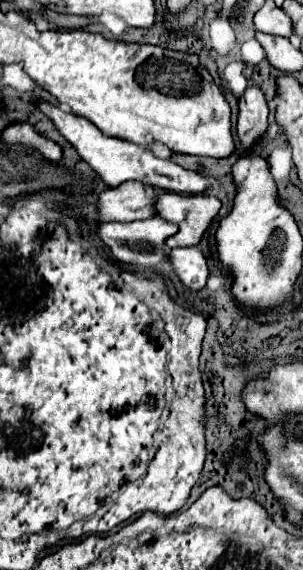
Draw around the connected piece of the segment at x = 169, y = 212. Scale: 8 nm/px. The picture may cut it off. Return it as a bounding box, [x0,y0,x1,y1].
[154,193,222,247]

